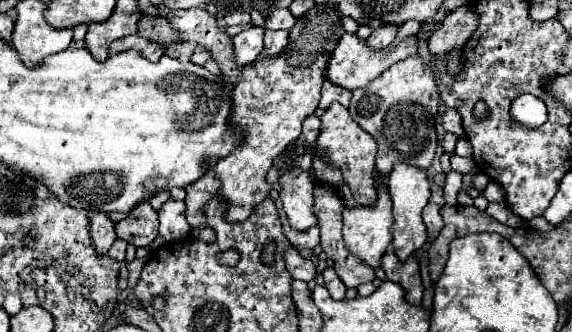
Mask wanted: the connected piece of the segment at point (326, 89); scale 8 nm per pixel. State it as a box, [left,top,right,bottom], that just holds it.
[318,81,352,110]

